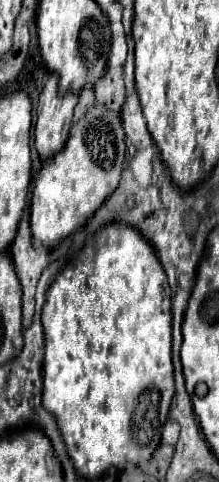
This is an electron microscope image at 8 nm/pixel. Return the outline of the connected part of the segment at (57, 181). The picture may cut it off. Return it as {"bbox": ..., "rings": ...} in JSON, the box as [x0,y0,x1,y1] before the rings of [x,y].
{"bbox":[30,107,126,249],"rings":[[[92,107],[86,117],[72,125],[64,149],[54,155],[52,161],[42,165],[40,175],[34,181],[30,205],[30,225],[34,239],[52,249],[70,233],[78,231],[118,187],[126,157],[124,153],[124,129],[120,117],[114,111]]]}

